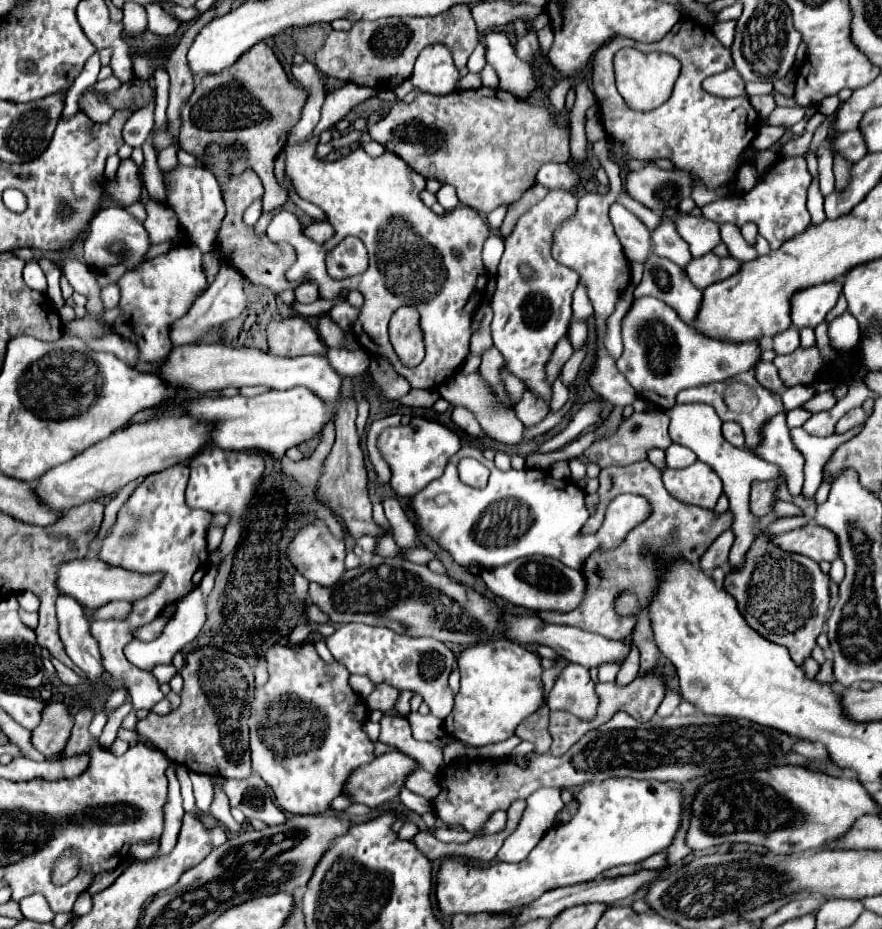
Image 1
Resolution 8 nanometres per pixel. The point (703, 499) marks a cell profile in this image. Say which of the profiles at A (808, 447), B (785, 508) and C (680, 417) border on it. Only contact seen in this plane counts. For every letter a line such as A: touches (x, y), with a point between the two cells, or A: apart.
A: apart
B: apart
C: touches (715, 472)

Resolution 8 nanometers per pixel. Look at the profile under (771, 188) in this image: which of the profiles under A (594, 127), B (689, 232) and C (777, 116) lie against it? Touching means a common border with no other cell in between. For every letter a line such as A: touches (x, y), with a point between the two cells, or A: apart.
A: apart
B: touches (709, 219)
C: apart

